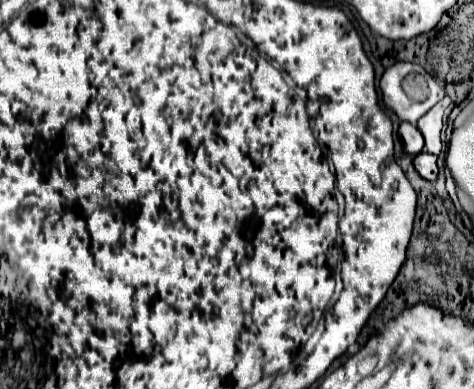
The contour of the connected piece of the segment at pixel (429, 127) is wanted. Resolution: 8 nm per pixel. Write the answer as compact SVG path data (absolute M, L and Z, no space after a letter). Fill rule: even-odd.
M446 96L440 100L440 104L430 108L416 124L426 140L424 152L428 152L428 154L440 154L440 150L442 150L442 118L444 118L444 110L448 106L450 106L450 98Z

